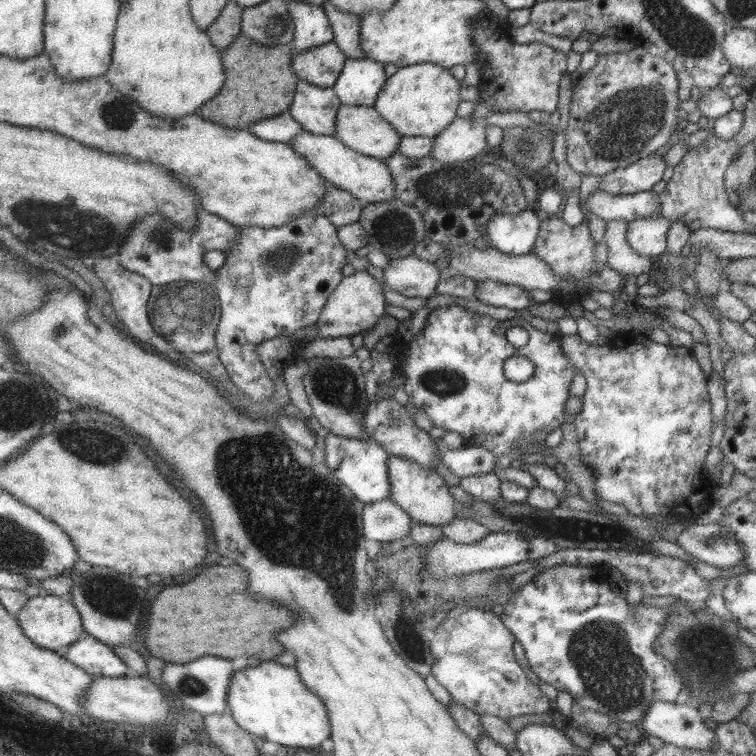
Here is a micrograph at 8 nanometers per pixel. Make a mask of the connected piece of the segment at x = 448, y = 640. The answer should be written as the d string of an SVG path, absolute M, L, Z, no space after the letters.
M469 606L444 618L432 633L430 675L447 689L453 701L475 714L497 716L505 721L511 716L553 710L551 701L541 694L537 684L525 677L515 661L511 651L515 640L498 615L486 608Z

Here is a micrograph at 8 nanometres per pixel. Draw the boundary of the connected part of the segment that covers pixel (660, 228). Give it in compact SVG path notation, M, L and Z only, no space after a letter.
M662 216L653 219L650 217L635 219L628 222L626 242L639 256L656 259L664 253L666 233L671 231L671 228L672 223Z

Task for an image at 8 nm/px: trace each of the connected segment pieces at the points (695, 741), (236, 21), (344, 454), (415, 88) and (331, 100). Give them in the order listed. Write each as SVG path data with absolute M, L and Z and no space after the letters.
M660 700L651 701L647 712L641 716L637 724L644 736L651 735L660 738L664 744L675 745L689 750L716 748L714 730L707 728L698 714L697 707L690 704L677 704Z
M228 1L221 8L218 18L211 22L211 26L204 30L210 38L210 43L219 50L223 50L233 39L241 34L240 17L242 7L233 1Z
M328 433L325 436L325 466L331 476L341 481L352 492L353 497L363 504L379 502L389 496L387 481L387 458L389 455L379 443L369 440L353 440Z
M425 62L402 66L385 79L372 107L399 136L431 138L437 136L456 117L455 109L461 102L461 87L461 81L451 76L448 68L437 64Z
M298 79L287 111L303 131L332 136L335 111L340 104L332 88L321 89Z

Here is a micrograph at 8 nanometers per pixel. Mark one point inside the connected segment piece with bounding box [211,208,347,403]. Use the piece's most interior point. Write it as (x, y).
(274, 280)

